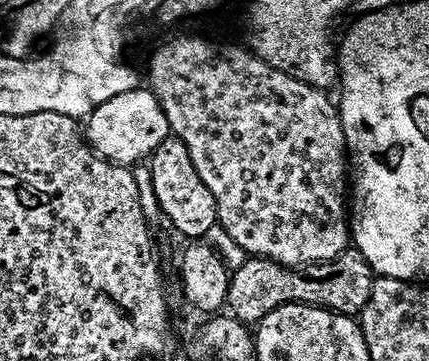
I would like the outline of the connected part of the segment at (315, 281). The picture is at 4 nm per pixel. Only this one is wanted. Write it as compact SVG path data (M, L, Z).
M352 246L328 262L298 268L276 264L274 260L264 260L262 256L255 256L242 259L238 267L232 269L225 302L232 317L248 326L256 325L258 320L271 314L271 310L284 304L310 304L316 308L328 308L329 311L339 312L343 316L356 317L367 306L374 279L375 273L372 266L366 262L360 250Z

